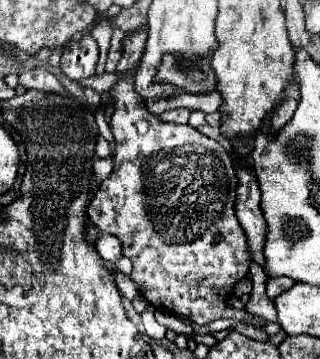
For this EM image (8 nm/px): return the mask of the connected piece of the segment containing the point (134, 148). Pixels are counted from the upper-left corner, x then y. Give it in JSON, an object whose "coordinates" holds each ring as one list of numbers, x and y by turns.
{"coordinates":[[140,27,140,29,136,29,136,31,130,31,130,33,124,37,124,41,122,41,122,59,120,59,120,63,118,63,118,67,116,67,116,71,114,71,120,79,118,79,118,83,114,83,114,87,110,89,110,95,116,99,116,103,114,103,114,115,112,115,112,119,110,119,110,131,112,131,114,141,116,141,116,147,114,147,114,153,116,153,116,155,112,157,114,169,112,169,110,177,104,179,104,181,100,183,98,191,96,191,94,197,90,199,90,205,88,205,86,213,88,213,88,219,92,221,92,225,98,227,102,233,112,233,112,235,120,237,120,241,122,241,122,253,124,253,124,257,128,257,128,259,132,261,132,265,134,265,134,269,132,269,132,273,130,273,130,279,136,283,138,293,140,293,150,305,154,305,154,307,158,307,158,309,166,309,166,311,170,311,170,313,186,315,188,319,192,319,192,321,198,323,198,325,208,325,208,323,214,321,214,319,226,319,226,317,224,317,224,315,226,315,226,309,228,309,226,299,230,297,230,293,232,293,232,289,234,289,234,283,236,283,240,277,244,277,244,275,248,273,248,259,250,259,250,257,248,257,248,249,246,249,246,233,244,233,244,229,240,227,238,219,234,217,234,185,236,185,234,163,232,163,232,159,230,159,230,153,228,153,224,147,220,147,218,141,214,141,214,139,210,139,210,137,206,137,206,135,202,135,198,129,190,127,188,123,186,123,186,125,180,125,180,123,164,123,164,121,160,121,156,115,152,115,152,113,148,111,148,107,144,105,144,101,140,99,140,95,134,91,134,75,136,75,136,67,138,67,138,63,140,63,140,57,142,57,142,53,144,53,144,43,146,43,146,29,144,29,144,27]]}

